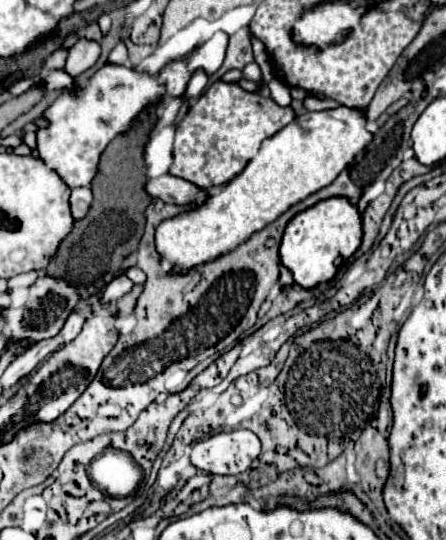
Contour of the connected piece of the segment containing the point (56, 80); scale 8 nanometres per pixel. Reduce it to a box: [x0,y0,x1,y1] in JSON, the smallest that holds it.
[42,70,76,90]

